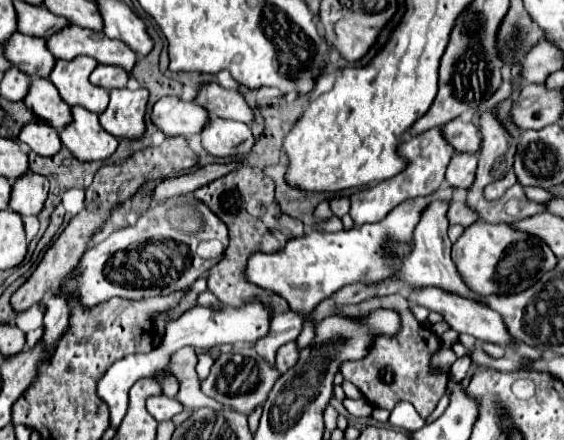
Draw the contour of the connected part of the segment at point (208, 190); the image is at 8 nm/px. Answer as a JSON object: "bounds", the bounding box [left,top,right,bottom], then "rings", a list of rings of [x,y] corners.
{"bounds":[194,168,304,314],"rings":[[[236,168],[226,176],[198,188],[194,196],[204,202],[230,230],[230,246],[224,250],[222,260],[208,272],[208,290],[228,306],[242,306],[252,296],[268,302],[276,314],[288,310],[288,304],[282,296],[264,292],[244,280],[246,260],[254,252],[278,252],[290,238],[304,234],[304,224],[296,218],[284,214],[274,198],[274,180],[268,178],[260,168]]]}

